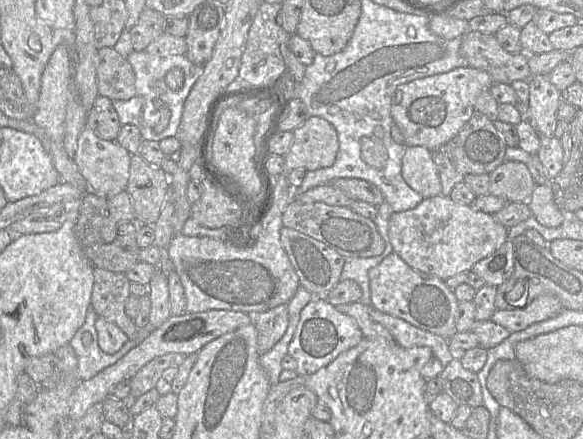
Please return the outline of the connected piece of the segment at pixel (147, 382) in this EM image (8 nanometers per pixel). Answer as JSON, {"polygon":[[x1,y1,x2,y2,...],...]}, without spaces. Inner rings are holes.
{"polygon":[[169,353,154,358,130,379,130,394,133,397,138,398,155,388,162,373,170,367,178,368,186,357,187,355,182,353]]}

